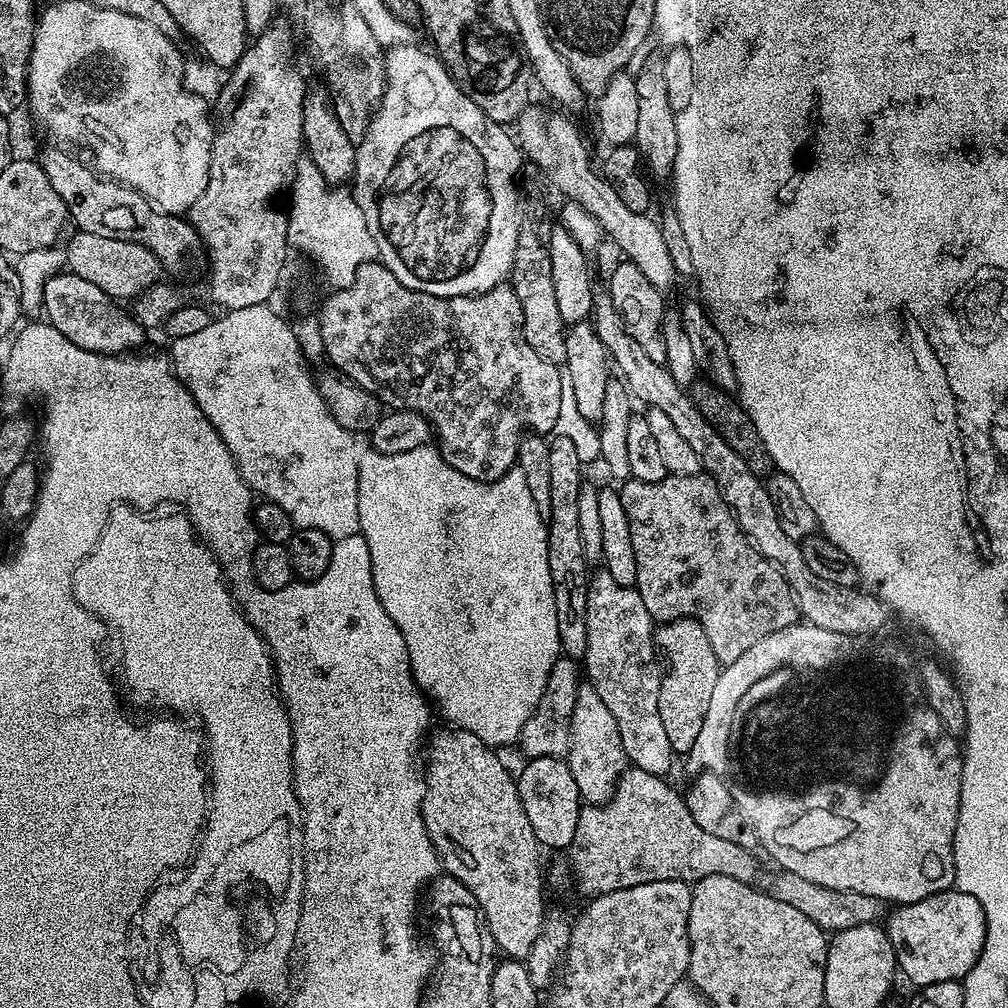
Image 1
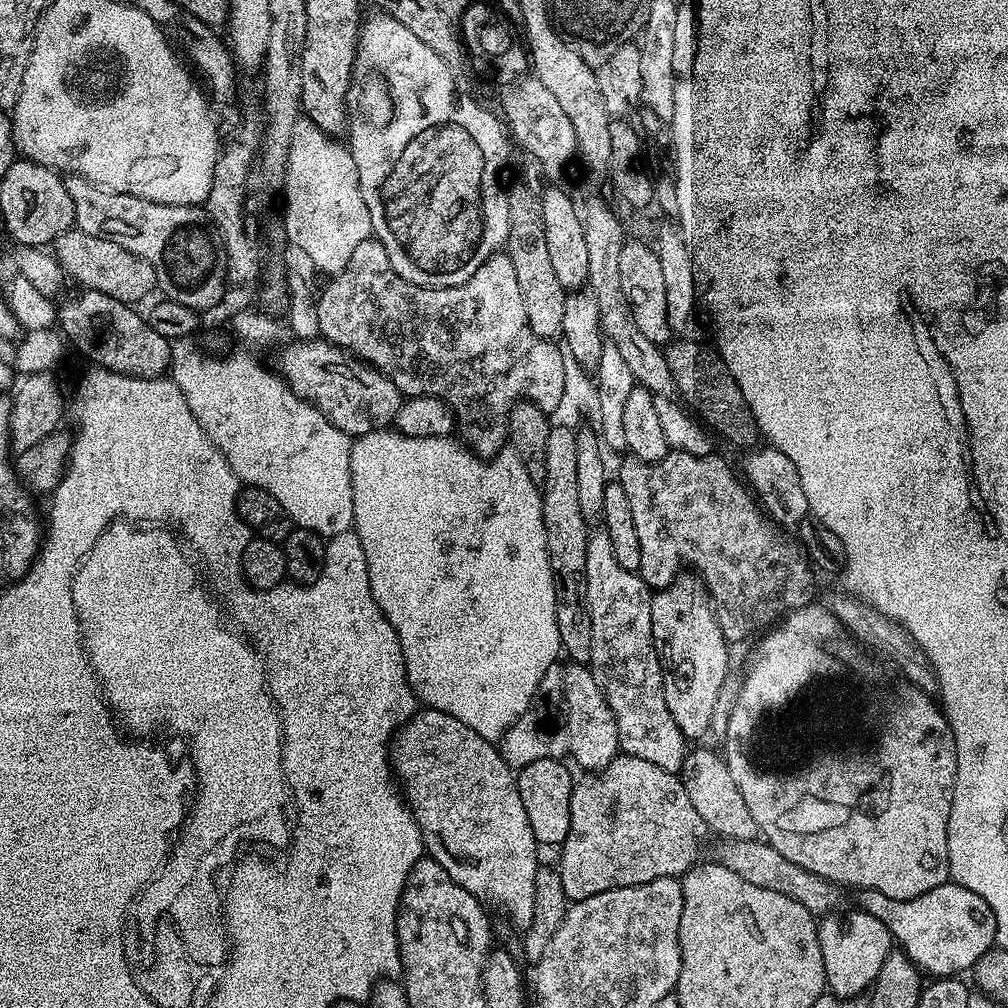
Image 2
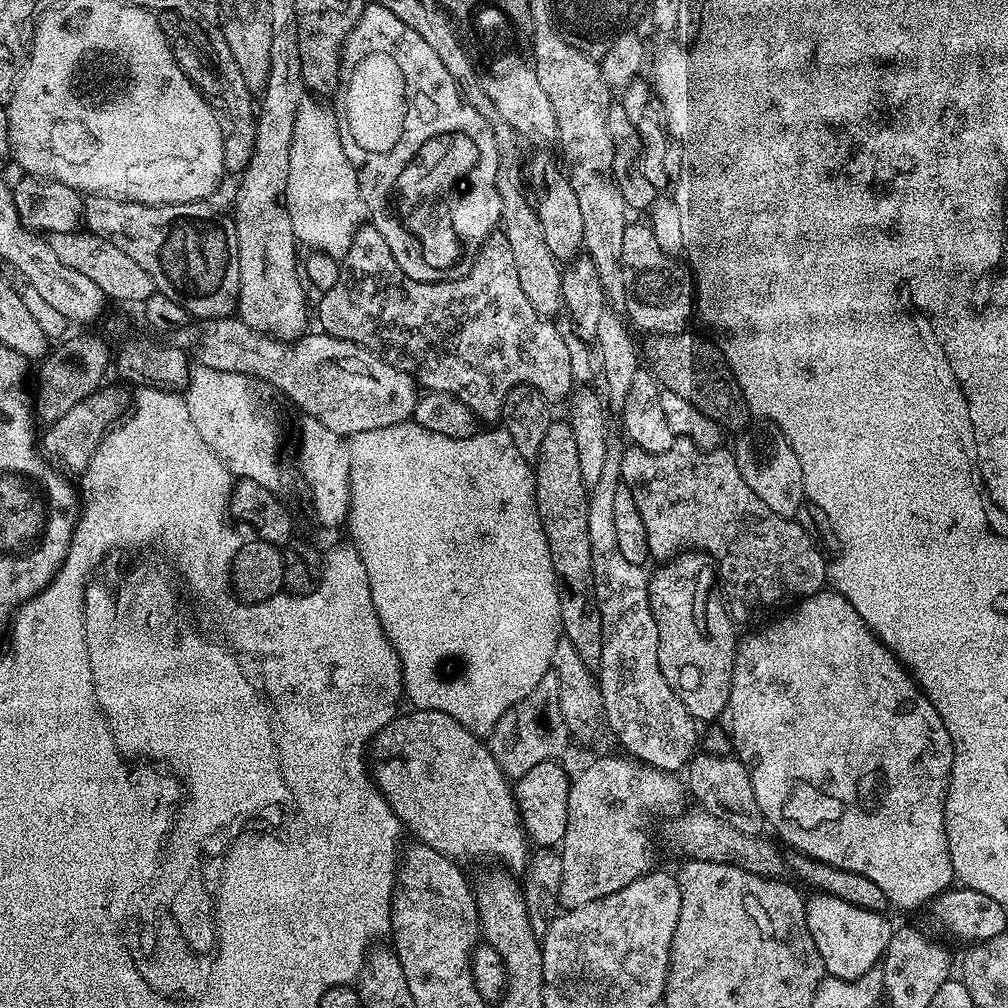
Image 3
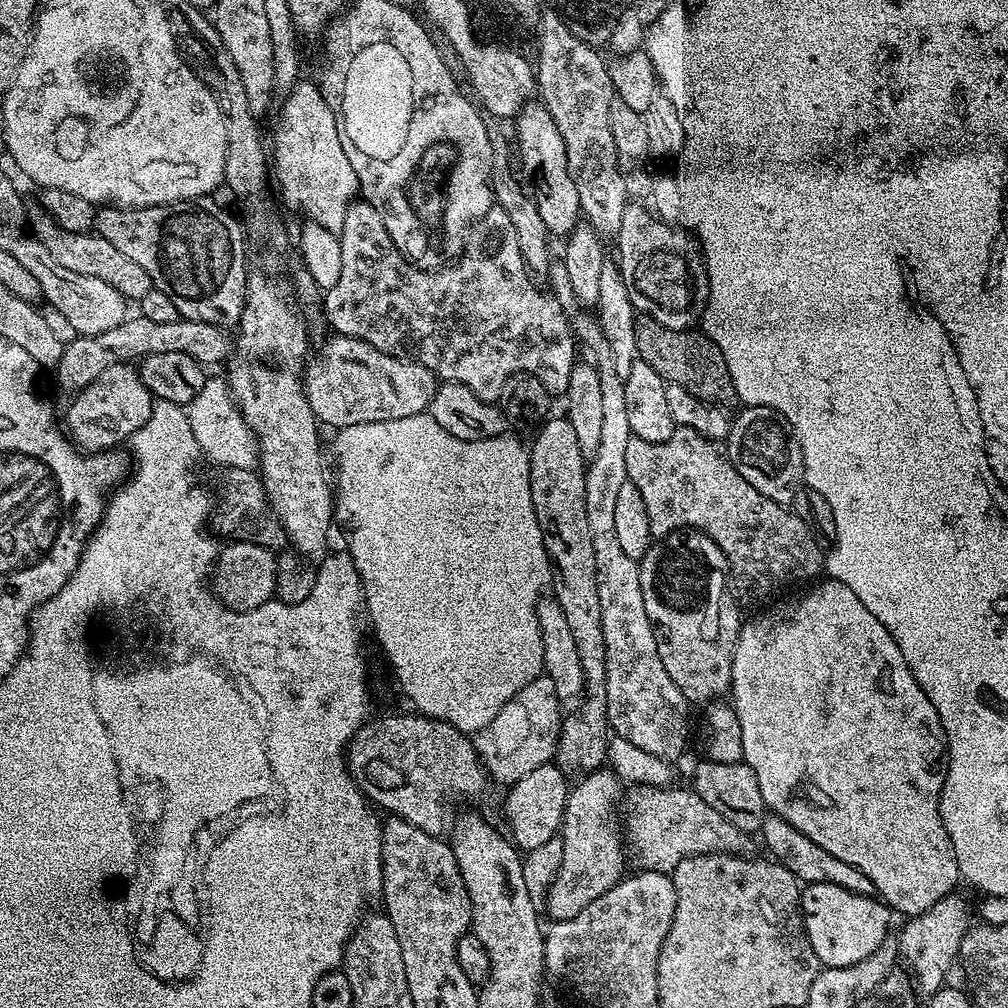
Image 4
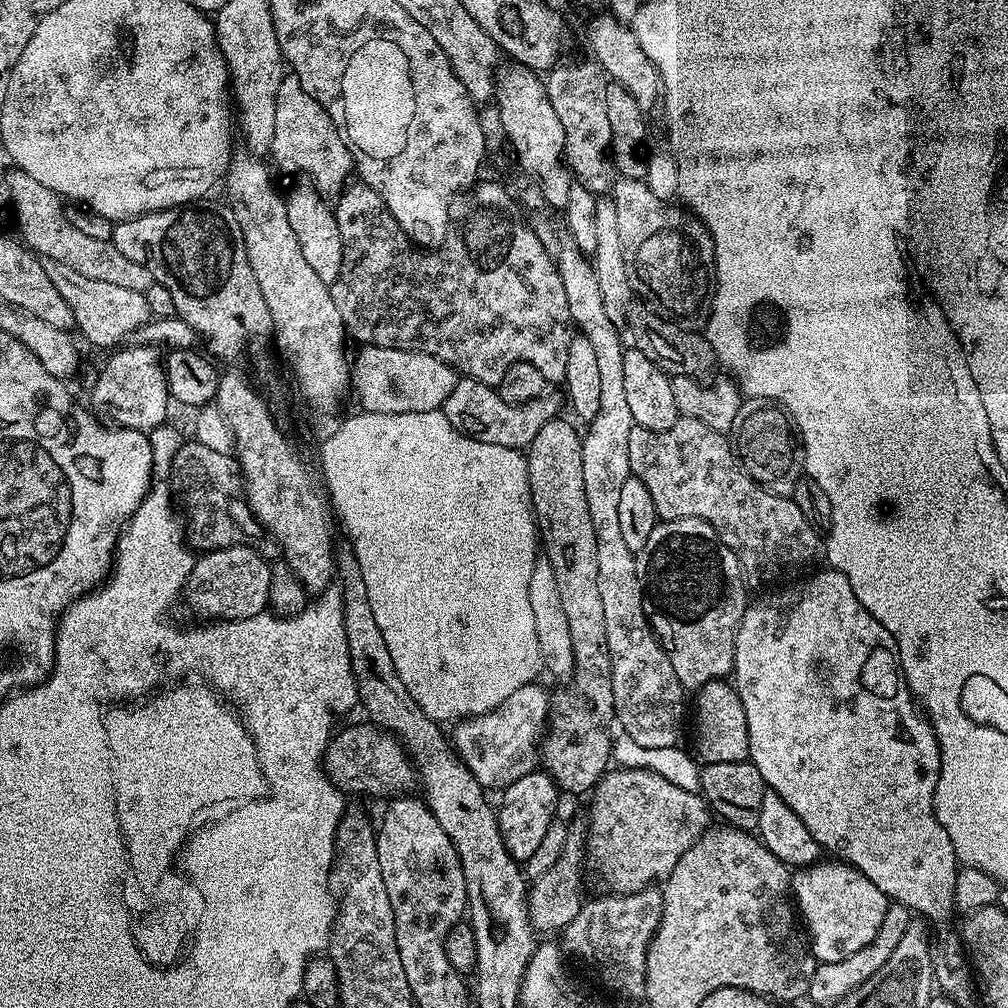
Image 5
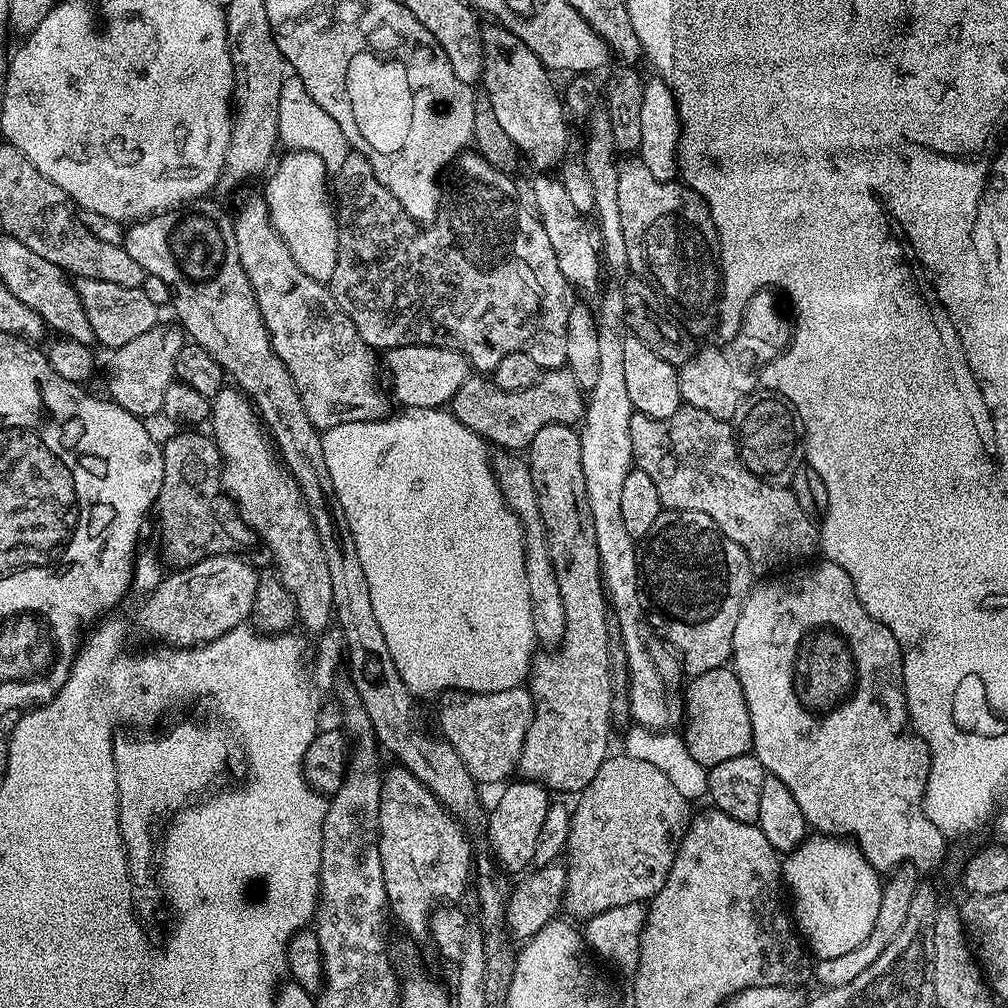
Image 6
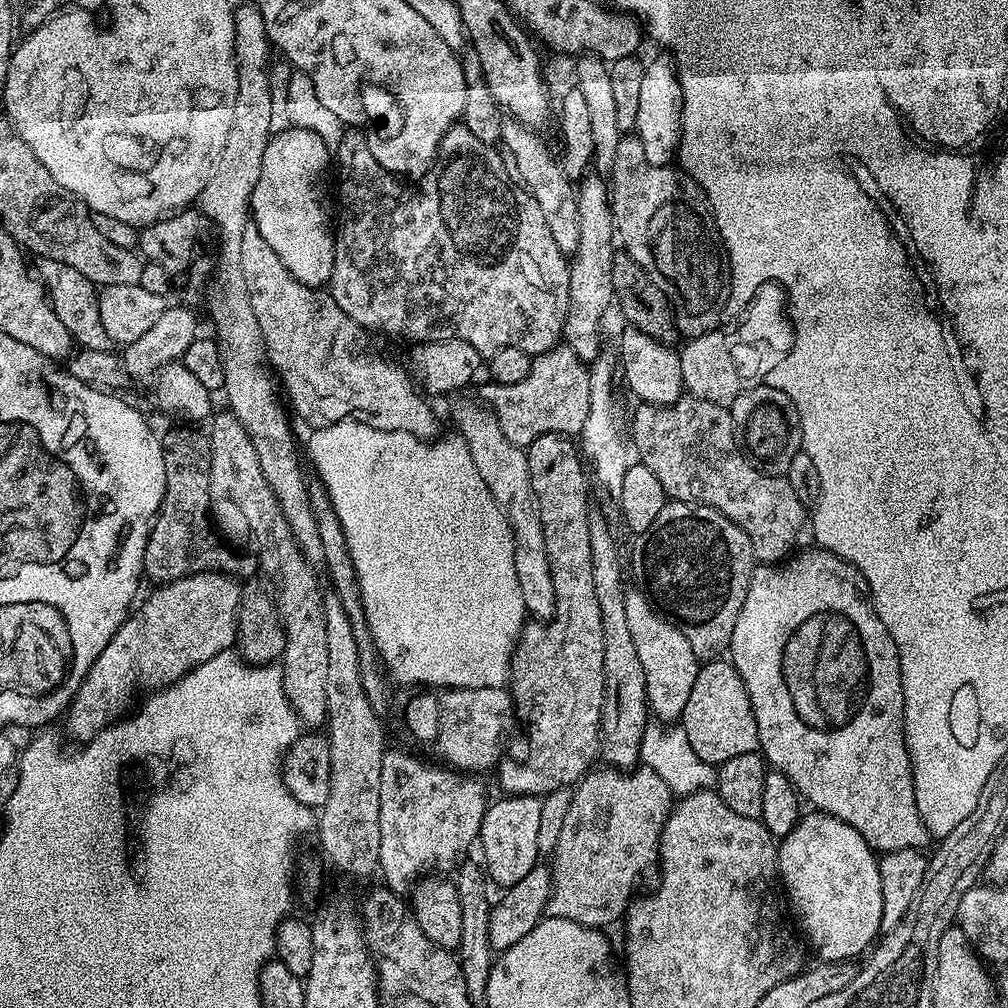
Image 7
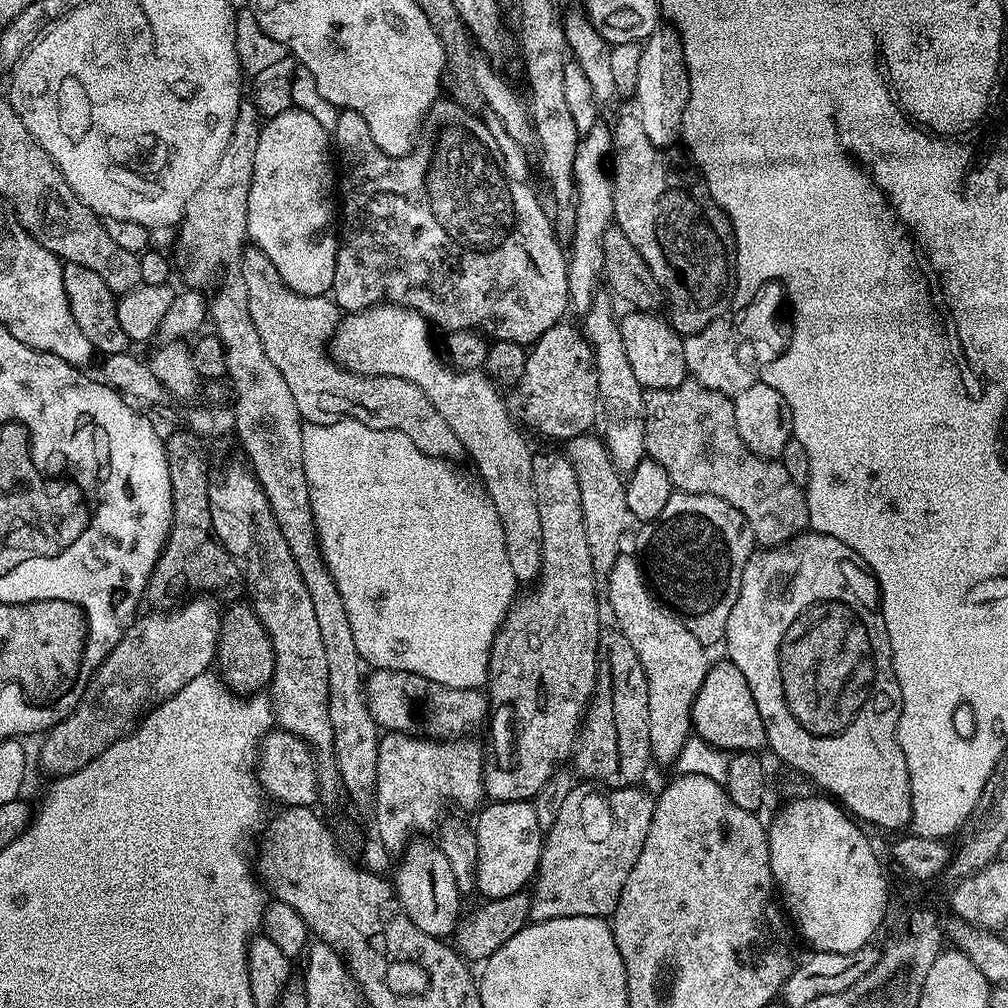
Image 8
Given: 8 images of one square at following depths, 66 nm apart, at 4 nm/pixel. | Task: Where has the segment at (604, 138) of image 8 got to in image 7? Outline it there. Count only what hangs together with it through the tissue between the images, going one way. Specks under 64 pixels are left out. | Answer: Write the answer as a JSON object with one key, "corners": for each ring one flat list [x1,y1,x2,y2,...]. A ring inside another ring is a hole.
{"corners":[[588,174,579,181,576,188,578,202,578,246,570,260,570,302,564,323,563,343,578,354,585,362,596,360,602,351,600,345,600,323,604,320,604,311,608,303,613,303,612,295,612,258,614,247,614,221,610,184,603,175]]}

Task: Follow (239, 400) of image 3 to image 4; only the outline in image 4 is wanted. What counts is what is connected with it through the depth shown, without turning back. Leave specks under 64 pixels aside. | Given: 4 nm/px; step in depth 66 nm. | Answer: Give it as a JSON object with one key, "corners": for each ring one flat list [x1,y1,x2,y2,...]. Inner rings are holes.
{"corners":[[208,378,201,393,186,406,186,419,190,430,194,430,194,442,198,442,200,455,205,461,221,464,221,469,250,468,258,464,256,437,246,426,242,414,236,408,227,383,223,379]]}

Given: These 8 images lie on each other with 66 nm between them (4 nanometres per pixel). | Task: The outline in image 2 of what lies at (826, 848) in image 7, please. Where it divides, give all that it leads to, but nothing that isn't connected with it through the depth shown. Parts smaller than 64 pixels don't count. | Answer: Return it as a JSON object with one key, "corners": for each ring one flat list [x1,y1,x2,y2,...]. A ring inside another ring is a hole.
{"corners":[[853,911,852,920,824,918,818,924,818,942,822,946,822,966,827,991,834,996,860,998,872,988,882,964,894,950,890,930,874,914]]}

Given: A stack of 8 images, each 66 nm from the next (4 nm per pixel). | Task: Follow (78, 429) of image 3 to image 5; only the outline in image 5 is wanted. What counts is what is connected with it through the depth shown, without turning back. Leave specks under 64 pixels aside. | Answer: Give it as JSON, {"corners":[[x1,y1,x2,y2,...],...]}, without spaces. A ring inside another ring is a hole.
{"corners":[[133,343,132,348,128,347,113,351,113,356,105,362,104,369,97,374,96,385,92,388,91,407,97,413,108,412,107,419,113,425,148,434,167,421,164,419,168,416,168,404,170,405,162,352,159,347,151,344]]}

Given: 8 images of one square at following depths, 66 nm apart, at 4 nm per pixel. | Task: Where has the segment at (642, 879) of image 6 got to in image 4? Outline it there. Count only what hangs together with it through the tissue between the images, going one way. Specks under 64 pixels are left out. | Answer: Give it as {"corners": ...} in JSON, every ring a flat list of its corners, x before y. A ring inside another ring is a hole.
{"corners":[[636,784,627,789,622,800,622,835,627,851,640,863,643,871,670,874,682,858,701,856,707,852,732,852,736,856,751,857,756,848,753,833,738,830,713,810,691,787,656,787]]}

